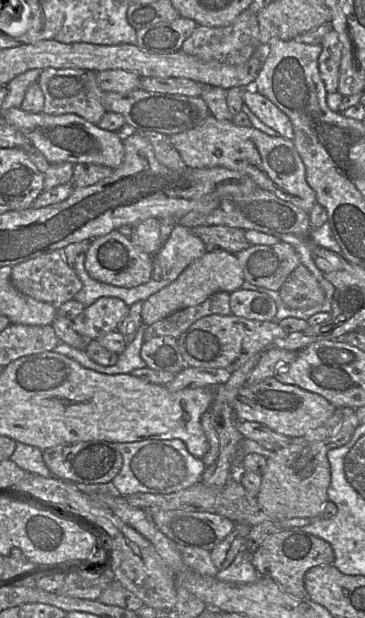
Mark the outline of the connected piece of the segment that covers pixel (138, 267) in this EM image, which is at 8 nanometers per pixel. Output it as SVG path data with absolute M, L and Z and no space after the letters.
M118 229L94 238L86 252L85 269L93 279L113 286L133 288L147 283L153 272L153 256L135 246Z

